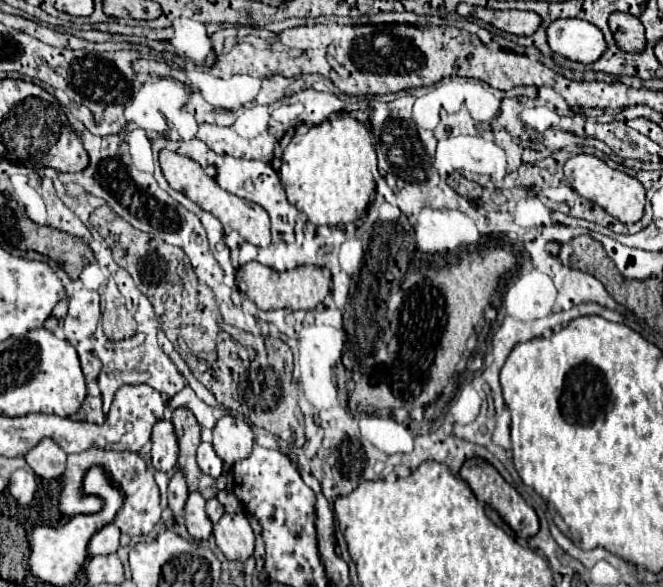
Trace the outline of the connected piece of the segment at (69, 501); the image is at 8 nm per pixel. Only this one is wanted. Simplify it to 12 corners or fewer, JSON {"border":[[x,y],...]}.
{"border":[[129,451],[67,457],[59,509],[73,517],[85,469],[101,465],[123,491],[115,525],[147,535],[161,519],[159,487]]}

